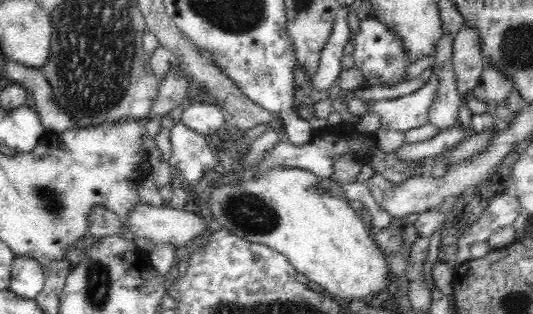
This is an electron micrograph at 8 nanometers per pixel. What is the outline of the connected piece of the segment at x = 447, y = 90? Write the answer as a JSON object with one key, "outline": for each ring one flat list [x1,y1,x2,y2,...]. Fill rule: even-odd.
{"outline":[[446,65,436,69,436,76,440,78,440,85,435,96,435,101,428,109,428,123,434,125,438,132,452,130,459,126,458,110,461,100,456,93,456,75,453,65]]}

